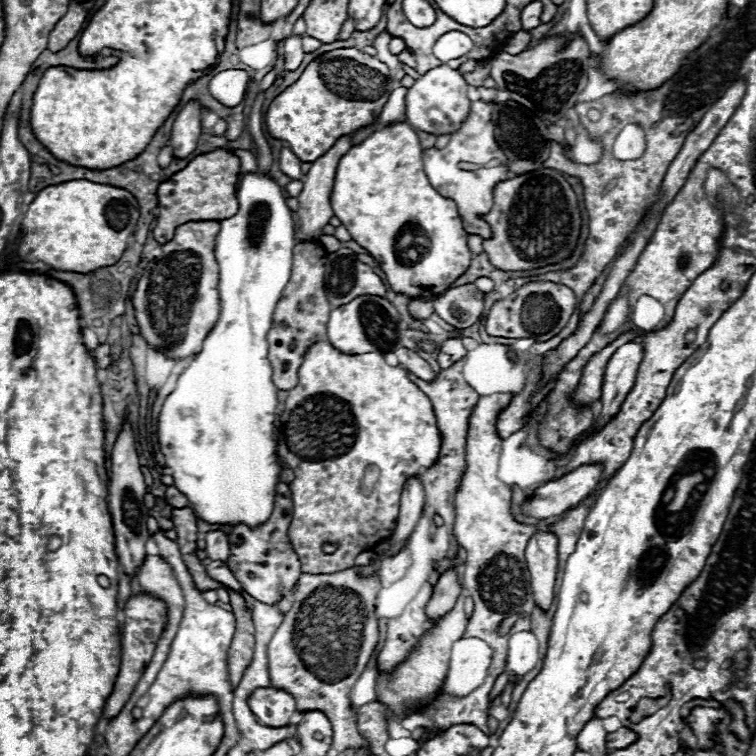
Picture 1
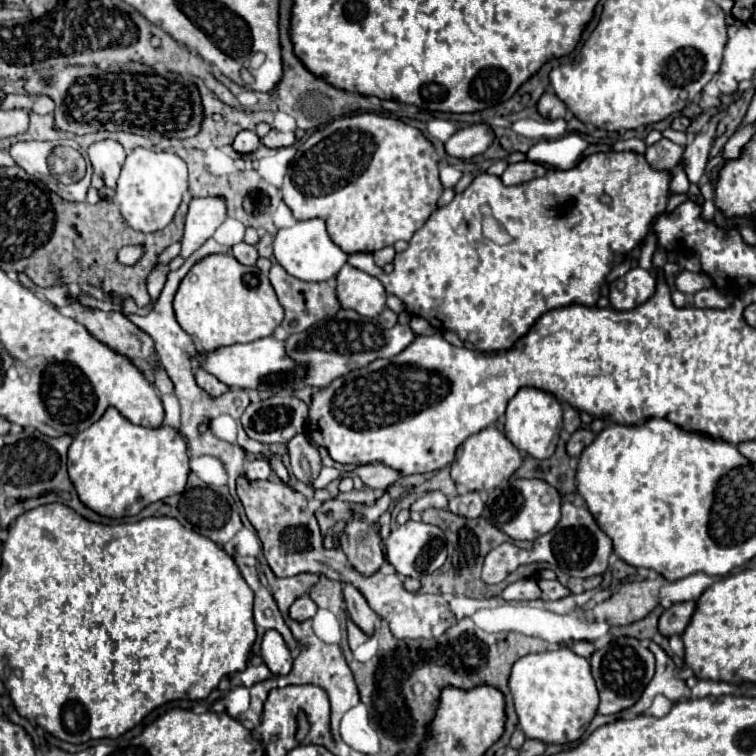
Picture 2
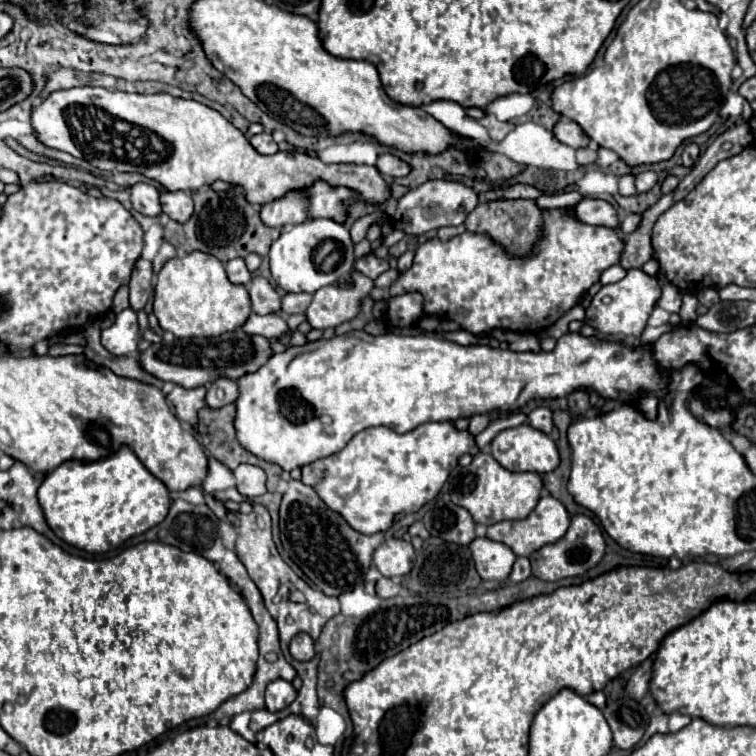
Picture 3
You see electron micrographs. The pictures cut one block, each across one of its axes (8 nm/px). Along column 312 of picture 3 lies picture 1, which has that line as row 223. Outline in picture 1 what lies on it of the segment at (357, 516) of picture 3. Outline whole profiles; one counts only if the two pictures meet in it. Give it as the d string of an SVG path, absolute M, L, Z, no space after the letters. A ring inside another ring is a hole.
M482 100L472 102L468 118L458 132L450 134L450 142L440 150L422 150L422 160L432 188L436 188L436 192L440 192L444 198L452 198L456 202L464 230L468 234L478 234L484 240L492 236L490 224L478 216L486 214L492 208L494 186L502 180L508 180L508 158L494 138L492 106Z

